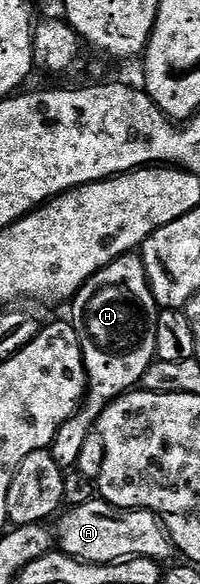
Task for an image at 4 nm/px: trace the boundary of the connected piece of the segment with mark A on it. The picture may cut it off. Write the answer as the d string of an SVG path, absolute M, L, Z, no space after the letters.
M94 500L72 507L65 513L60 515L61 523L55 526L55 538L60 553L81 562L119 562L126 558L166 560L165 558L174 557L173 541L170 540L165 525L151 512L120 510L109 502Z

